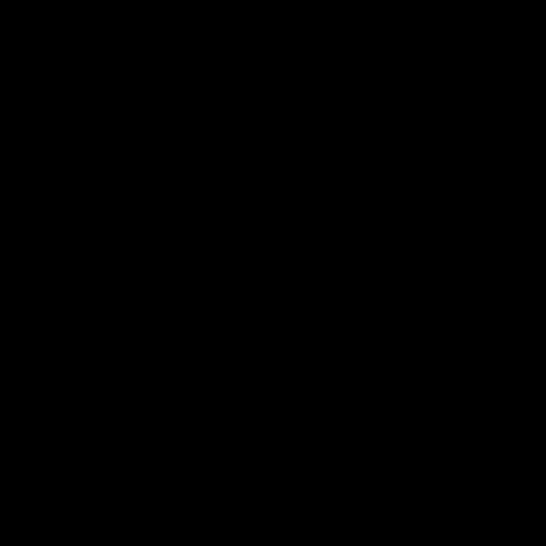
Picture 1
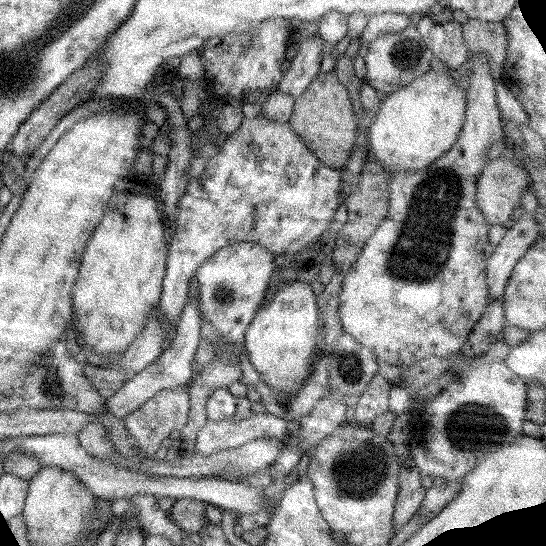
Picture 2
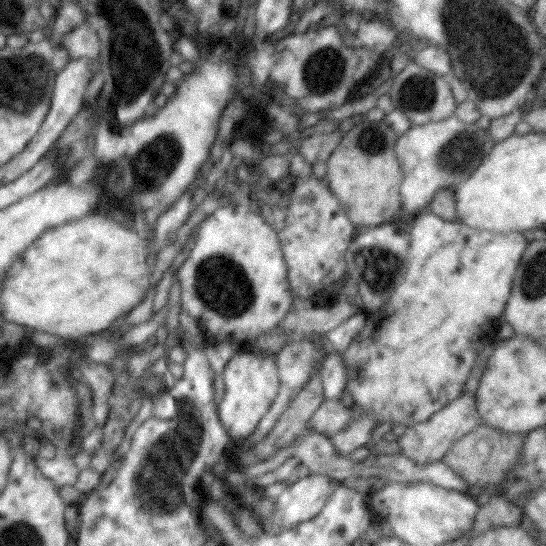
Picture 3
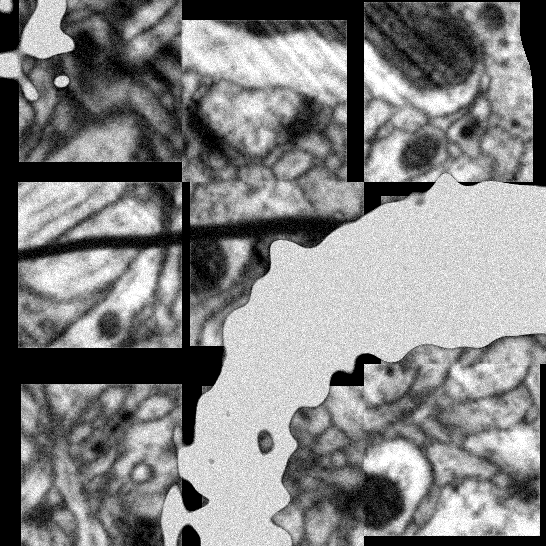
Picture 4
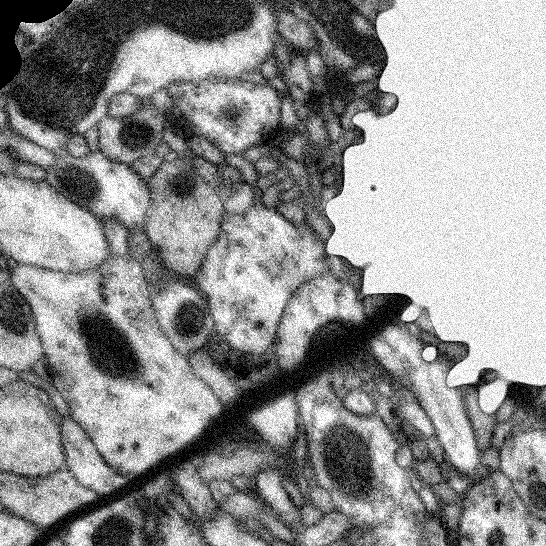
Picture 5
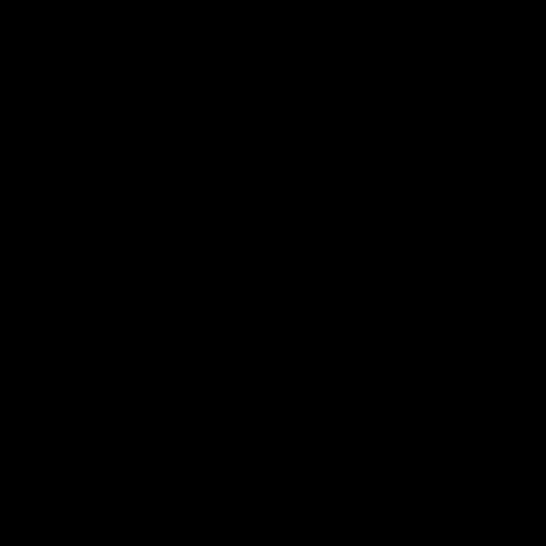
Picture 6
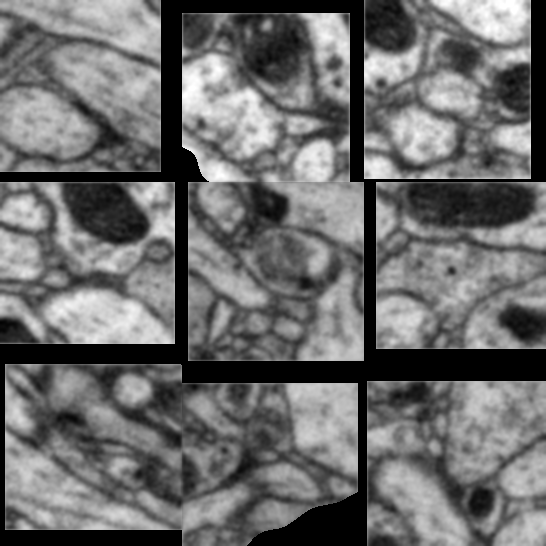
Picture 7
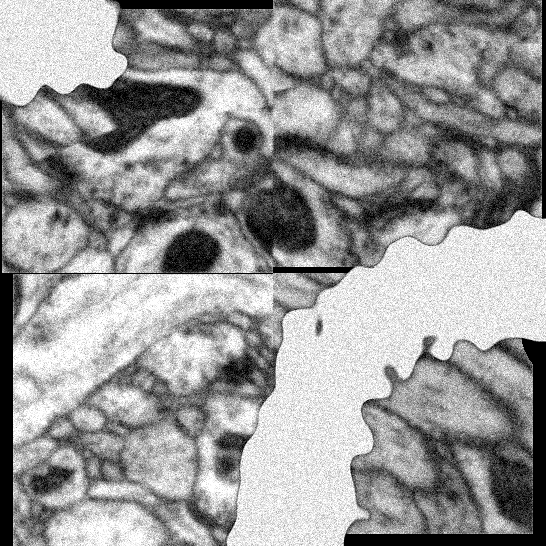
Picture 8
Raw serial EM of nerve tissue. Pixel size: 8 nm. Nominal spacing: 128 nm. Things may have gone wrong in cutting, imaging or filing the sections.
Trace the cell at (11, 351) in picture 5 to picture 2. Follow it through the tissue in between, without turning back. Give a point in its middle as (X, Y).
(499, 188)

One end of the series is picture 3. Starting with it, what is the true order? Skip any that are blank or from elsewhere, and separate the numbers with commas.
3, 5, 4, 2, 8, 7

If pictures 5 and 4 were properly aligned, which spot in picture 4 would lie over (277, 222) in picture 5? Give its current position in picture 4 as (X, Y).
(242, 188)

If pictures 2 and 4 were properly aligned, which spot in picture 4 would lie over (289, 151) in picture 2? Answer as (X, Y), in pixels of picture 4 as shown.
(292, 192)

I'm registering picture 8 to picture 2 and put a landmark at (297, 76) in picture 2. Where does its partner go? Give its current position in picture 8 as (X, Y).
(161, 410)

